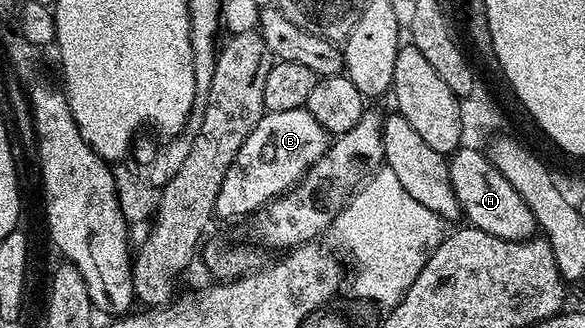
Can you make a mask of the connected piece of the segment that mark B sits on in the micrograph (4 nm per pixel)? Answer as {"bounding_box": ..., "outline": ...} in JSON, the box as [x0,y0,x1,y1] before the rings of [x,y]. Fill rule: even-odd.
{"bounding_box":[216,107,330,219],"outline":[[[304,107],[270,111],[263,115],[254,125],[250,137],[238,149],[238,157],[234,157],[234,165],[226,173],[226,181],[222,181],[222,189],[218,193],[216,215],[224,219],[245,217],[277,199],[280,195],[292,190],[314,165],[328,152],[330,133]]]}

